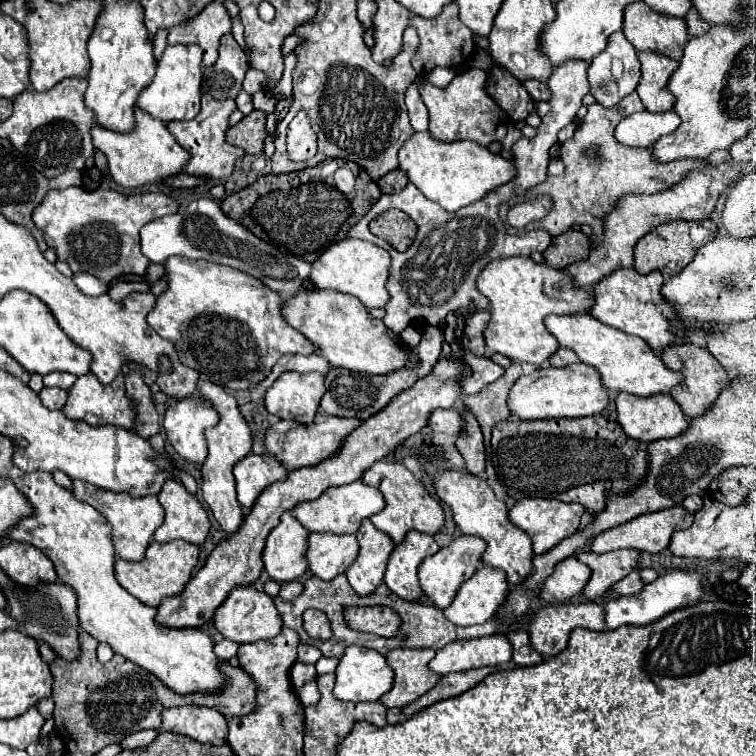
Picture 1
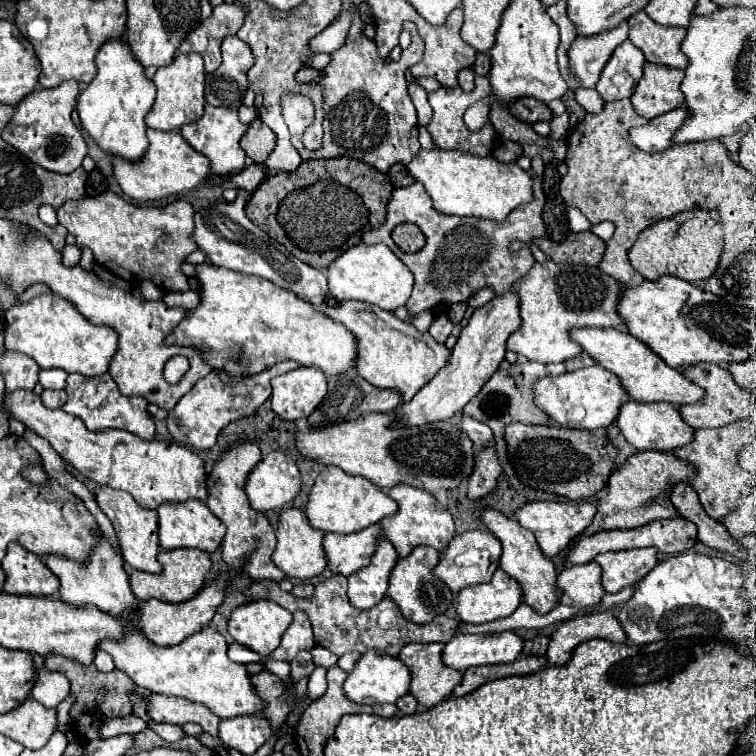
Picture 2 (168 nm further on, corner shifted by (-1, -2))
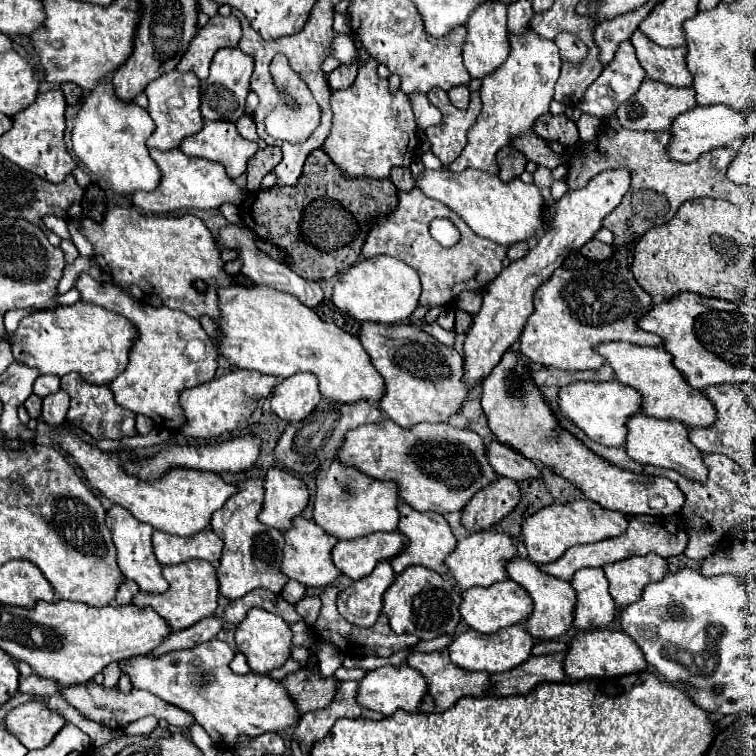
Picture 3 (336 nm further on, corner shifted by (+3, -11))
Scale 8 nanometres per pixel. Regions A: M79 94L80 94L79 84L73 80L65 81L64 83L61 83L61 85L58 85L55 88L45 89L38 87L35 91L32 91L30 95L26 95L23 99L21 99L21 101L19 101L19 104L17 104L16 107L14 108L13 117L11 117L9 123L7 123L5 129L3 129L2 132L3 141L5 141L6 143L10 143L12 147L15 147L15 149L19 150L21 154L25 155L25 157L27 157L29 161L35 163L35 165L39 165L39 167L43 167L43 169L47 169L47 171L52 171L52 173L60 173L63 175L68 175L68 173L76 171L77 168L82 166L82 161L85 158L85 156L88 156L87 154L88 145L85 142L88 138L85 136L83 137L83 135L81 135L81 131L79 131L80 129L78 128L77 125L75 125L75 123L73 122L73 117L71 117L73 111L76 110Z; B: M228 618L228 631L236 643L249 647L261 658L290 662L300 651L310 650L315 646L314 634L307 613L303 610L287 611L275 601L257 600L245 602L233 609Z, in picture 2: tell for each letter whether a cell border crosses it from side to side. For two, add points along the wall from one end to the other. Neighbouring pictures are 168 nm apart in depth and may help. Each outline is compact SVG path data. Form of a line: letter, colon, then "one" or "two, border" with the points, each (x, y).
A: one
B: two, border (292, 614), (292, 619), (284, 631), (279, 644), (268, 656)

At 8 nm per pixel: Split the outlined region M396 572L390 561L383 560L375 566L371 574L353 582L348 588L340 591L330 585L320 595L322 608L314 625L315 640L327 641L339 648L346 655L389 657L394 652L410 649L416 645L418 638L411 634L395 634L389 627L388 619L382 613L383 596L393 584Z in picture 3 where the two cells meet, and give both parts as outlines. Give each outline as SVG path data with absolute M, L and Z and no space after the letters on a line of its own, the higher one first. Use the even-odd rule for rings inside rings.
M390 561L379 562L371 574L340 591L336 602L339 614L354 626L369 628L375 625L382 613L384 592L395 577Z
M333 585L326 587L326 590L321 593L320 599L322 601L322 608L320 610L320 616L314 625L314 629L312 629L315 640L330 642L334 644L334 646L337 646L344 656L351 654L353 657L369 655L389 657L399 650L402 651L414 647L418 642L418 638L411 634L395 634L395 632L391 631L388 619L383 613L381 613L375 625L369 628L351 625L351 623L347 622L347 620L339 614L337 609L336 602L339 594L340 590Z

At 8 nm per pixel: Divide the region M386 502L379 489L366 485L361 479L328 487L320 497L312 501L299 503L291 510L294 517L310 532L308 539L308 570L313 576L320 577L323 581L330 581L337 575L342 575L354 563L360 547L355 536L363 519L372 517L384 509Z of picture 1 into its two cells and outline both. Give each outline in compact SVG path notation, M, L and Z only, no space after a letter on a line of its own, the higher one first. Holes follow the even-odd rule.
M357 479L357 481L346 483L346 485L328 487L320 497L312 501L299 503L291 512L310 533L324 532L345 535L356 534L363 519L372 517L375 513L382 511L385 506L385 499L379 489L366 485L361 479Z
M312 532L308 539L308 570L323 581L342 575L354 563L360 547L355 534Z

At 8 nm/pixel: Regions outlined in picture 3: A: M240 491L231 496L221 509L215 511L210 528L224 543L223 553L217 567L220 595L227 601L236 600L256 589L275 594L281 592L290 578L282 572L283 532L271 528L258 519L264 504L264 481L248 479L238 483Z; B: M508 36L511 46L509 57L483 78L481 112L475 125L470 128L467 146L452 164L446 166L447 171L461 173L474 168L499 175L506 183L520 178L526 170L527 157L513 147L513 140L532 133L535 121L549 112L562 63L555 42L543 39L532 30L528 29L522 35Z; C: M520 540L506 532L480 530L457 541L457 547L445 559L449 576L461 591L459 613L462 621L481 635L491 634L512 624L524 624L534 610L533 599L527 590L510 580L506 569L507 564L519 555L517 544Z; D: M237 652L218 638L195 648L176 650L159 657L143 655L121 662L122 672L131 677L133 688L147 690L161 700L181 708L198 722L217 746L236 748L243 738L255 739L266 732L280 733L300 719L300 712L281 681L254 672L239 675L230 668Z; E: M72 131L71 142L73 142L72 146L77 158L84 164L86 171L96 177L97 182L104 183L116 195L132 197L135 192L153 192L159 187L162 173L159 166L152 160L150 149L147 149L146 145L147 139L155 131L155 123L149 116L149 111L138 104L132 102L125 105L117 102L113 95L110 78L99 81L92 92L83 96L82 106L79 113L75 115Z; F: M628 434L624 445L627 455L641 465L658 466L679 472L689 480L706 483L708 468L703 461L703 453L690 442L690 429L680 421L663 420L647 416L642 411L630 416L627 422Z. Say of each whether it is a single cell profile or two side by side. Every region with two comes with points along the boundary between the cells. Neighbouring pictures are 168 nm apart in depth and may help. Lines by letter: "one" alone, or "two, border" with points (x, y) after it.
A: one
B: two, border (511, 145), (505, 145), (495, 155), (498, 174)
C: two, border (508, 579), (495, 581), (485, 586), (474, 585), (461, 591)
D: one
E: one
F: one

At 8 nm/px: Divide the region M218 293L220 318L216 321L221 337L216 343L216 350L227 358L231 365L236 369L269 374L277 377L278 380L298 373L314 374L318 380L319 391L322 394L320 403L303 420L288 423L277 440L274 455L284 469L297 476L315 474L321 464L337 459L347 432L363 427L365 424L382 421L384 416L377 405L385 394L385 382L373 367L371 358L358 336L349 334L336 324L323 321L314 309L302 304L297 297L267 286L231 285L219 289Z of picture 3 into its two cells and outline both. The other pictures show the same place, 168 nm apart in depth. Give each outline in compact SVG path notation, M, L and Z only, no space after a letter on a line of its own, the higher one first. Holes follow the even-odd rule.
M231 285L219 289L220 318L217 324L221 337L216 343L216 350L228 359L236 369L253 370L277 377L278 380L289 378L298 373L314 374L318 380L322 397L339 404L356 404L366 400L372 405L379 405L385 394L383 377L373 367L371 358L361 340L354 334L319 317L314 309L305 306L297 297L262 285Z
M322 397L309 416L299 422L288 423L283 429L274 448L275 459L282 464L284 469L297 476L315 474L321 464L337 459L347 432L363 427L365 424L380 422L383 417L380 408L366 400L361 400L356 404L339 404Z

